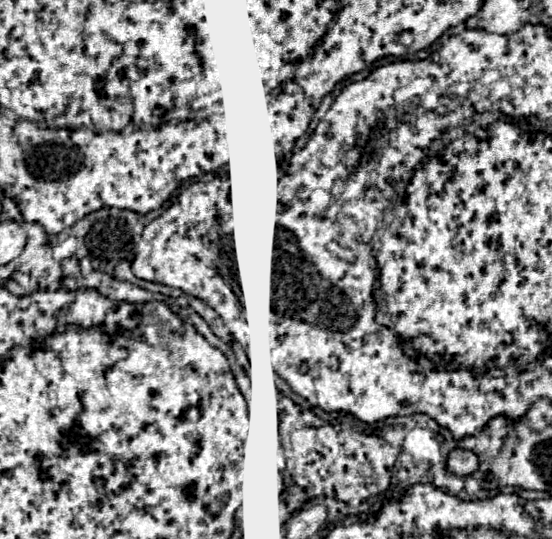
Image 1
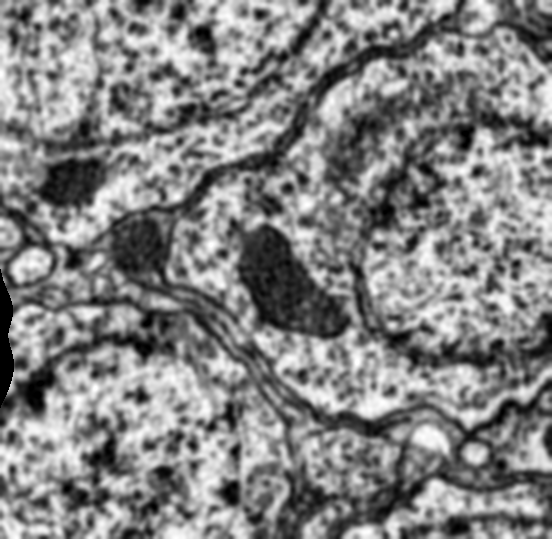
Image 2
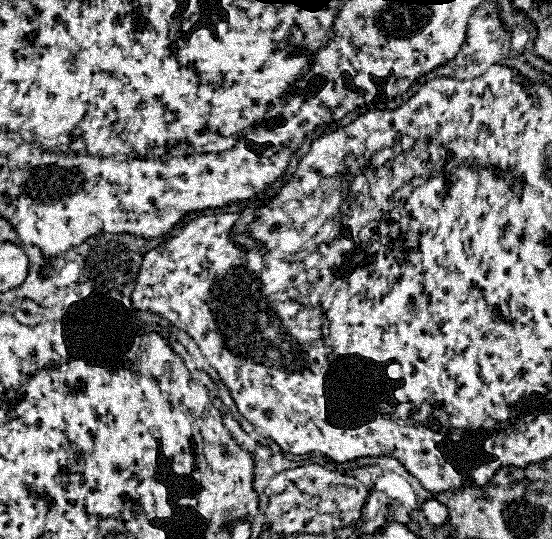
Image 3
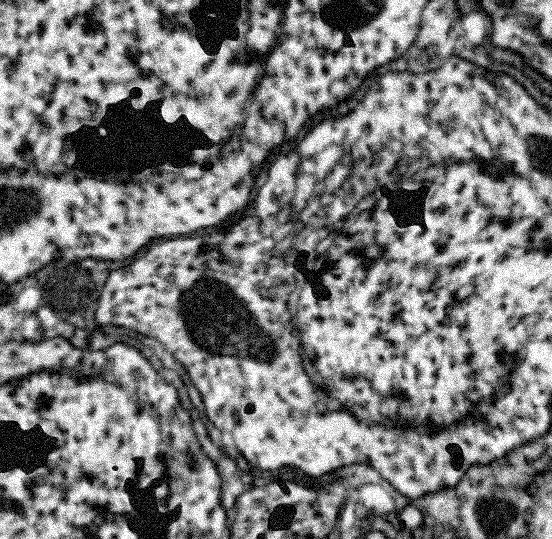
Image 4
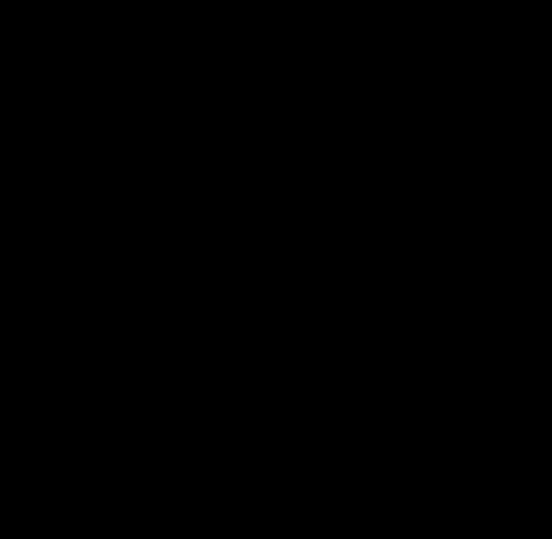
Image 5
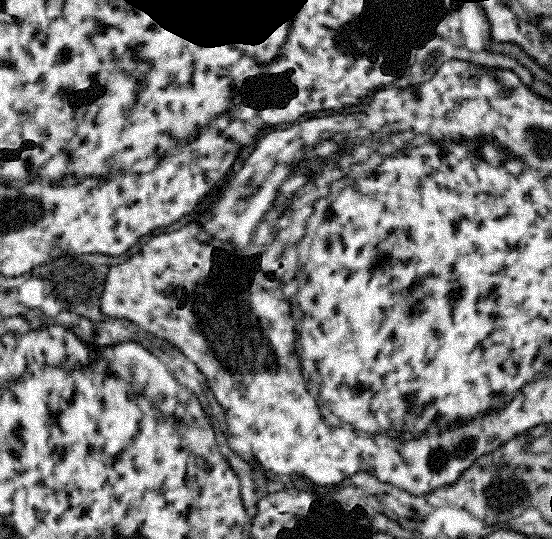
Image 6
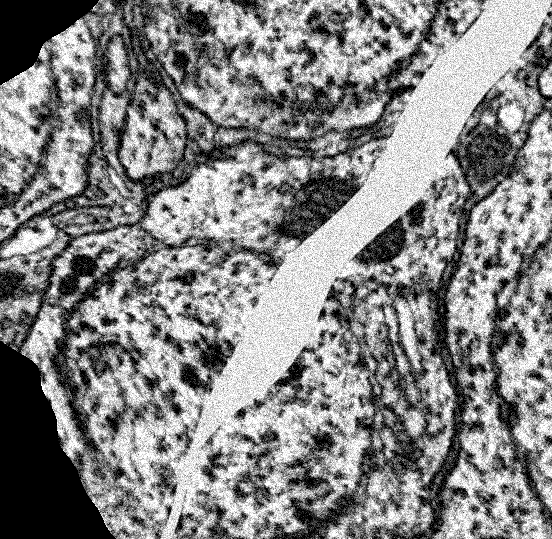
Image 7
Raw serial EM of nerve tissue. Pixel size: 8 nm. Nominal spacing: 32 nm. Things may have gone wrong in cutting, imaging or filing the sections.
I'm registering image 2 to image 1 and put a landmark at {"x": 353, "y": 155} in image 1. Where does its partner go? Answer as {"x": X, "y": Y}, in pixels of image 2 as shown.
{"x": 339, "y": 160}

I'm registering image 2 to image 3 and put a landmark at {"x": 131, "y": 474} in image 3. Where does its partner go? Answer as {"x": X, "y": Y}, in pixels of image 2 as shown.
{"x": 166, "y": 447}

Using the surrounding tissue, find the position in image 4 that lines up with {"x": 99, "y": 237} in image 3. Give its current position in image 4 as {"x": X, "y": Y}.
{"x": 56, "y": 263}

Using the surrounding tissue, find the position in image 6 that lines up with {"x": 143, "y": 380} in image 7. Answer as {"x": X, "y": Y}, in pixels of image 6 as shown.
{"x": 495, "y": 320}

